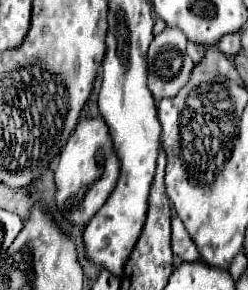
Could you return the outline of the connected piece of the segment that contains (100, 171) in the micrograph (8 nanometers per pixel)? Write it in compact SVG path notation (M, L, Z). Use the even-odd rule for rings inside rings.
M101 117L79 121L73 135L61 149L59 165L55 169L55 185L57 185L55 205L59 213L67 221L85 227L89 219L105 205L107 197L115 189L117 179L119 179L119 159L113 151L113 143L105 121Z

